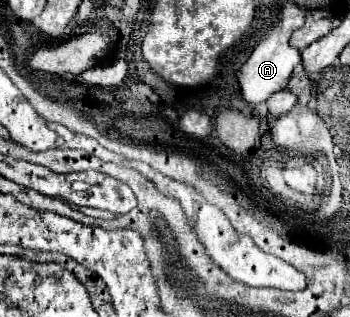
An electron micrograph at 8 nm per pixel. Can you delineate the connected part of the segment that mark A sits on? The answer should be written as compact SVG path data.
M282 22L274 32L270 32L268 38L254 48L254 52L250 54L250 58L240 68L238 82L240 82L242 98L248 104L266 102L274 92L284 90L288 86L288 78L290 78L292 70L300 64L300 60L302 60L300 52L288 44L288 38L290 38L290 28L288 26L290 26L290 22L286 22L286 24Z

